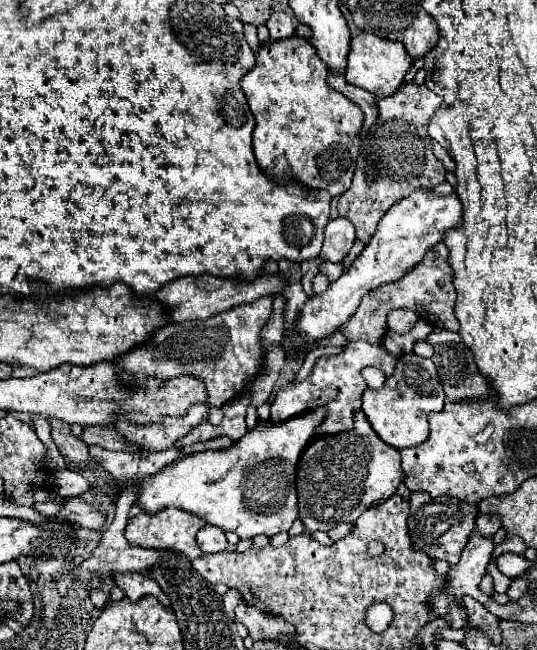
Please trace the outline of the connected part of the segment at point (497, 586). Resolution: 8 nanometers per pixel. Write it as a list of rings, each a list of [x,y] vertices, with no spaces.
[[[491,559],[491,561],[489,562],[486,571],[493,578],[494,591],[499,594],[505,594],[512,580],[510,580],[508,577],[505,577],[505,575],[503,575],[497,569],[497,566],[494,565],[493,559]]]

